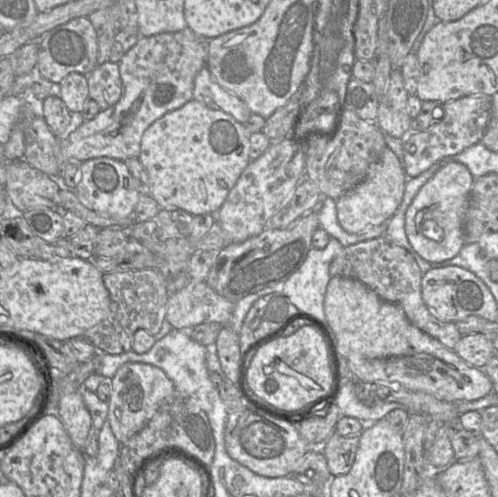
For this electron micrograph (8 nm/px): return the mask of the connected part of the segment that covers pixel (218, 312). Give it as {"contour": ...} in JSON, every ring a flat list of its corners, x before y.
{"contour":[[190,280,181,290,170,295,166,305,165,320,178,330,207,322,227,324,234,307,235,303,216,293,205,281]]}

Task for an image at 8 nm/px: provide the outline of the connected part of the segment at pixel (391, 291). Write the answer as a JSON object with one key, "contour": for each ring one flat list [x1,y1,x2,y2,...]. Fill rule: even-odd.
{"contour":[[389,237,359,242,347,247,332,260,329,266,331,277,342,276,356,279,373,290,380,298,402,307,407,319,418,329,453,350,462,335,455,323,441,321,425,304,422,298,422,272,413,256]]}

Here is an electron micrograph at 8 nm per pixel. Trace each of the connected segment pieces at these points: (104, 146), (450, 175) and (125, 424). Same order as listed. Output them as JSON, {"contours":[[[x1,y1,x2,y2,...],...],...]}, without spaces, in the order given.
{"contours":[[[188,27,178,32,142,36,118,63,124,86,120,100,72,132,58,137,61,162,69,159,83,162,98,157,121,161,138,158,145,130,168,112,193,99,195,77,207,64,210,40]],[[452,161,441,167,413,198,405,214,405,234,424,260,430,263,449,260,465,245,463,224,473,180,464,164]],[[140,362,123,364,111,380,112,390,108,401,107,421,114,436,122,444,145,427,163,401,175,391,175,387,162,369]]]}

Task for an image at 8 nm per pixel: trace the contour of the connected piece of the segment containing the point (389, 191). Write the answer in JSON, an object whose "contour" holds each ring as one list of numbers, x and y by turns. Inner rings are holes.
{"contour":[[386,147,367,176,336,201,340,226,346,232,356,234,389,220,402,201,406,180,401,161,389,147]]}

